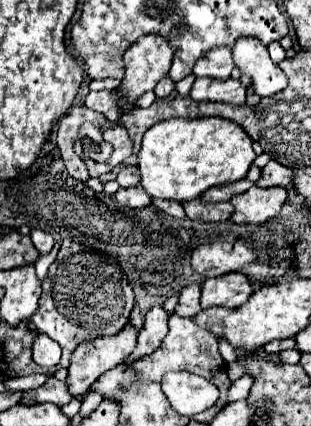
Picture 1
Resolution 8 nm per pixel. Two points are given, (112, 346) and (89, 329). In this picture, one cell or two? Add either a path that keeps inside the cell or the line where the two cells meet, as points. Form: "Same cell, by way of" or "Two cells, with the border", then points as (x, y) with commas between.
Two cells, with the border (68, 368), (71, 356), (80, 343), (93, 341), (98, 337), (117, 335), (129, 324)

